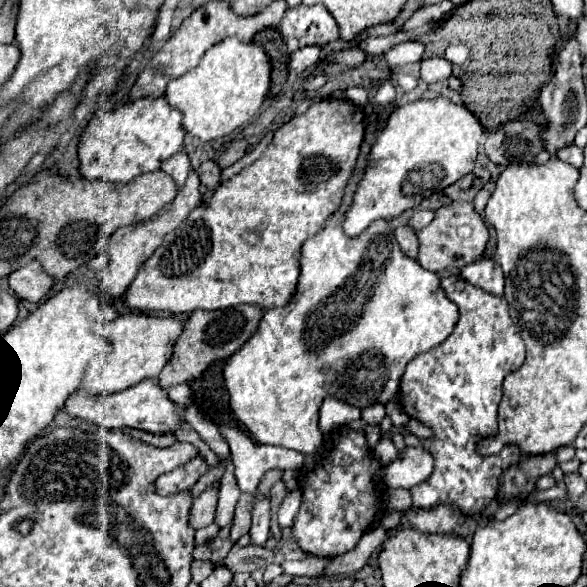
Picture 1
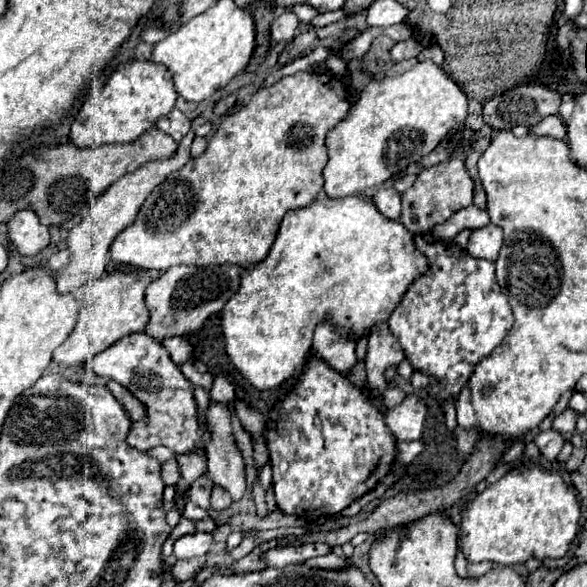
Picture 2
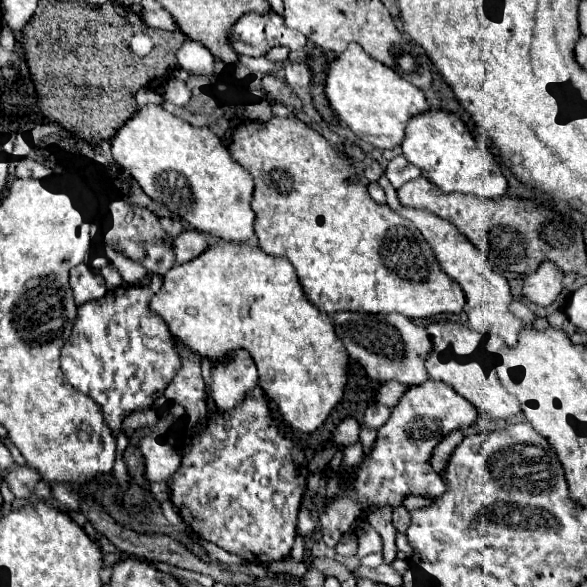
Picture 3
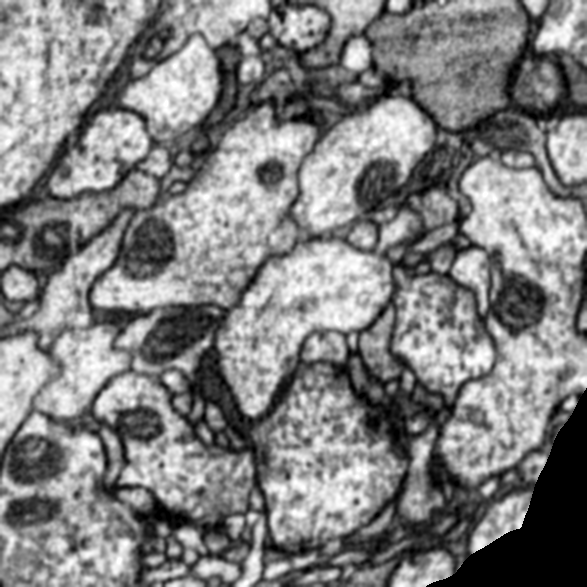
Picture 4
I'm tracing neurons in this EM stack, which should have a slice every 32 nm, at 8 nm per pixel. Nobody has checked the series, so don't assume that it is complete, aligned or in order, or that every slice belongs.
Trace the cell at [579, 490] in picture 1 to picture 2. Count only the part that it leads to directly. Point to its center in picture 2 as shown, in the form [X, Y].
[551, 442]

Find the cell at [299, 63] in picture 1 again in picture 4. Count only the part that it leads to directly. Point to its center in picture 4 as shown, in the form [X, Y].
[251, 70]

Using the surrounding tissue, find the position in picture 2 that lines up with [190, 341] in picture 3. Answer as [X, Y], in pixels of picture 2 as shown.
[382, 299]

